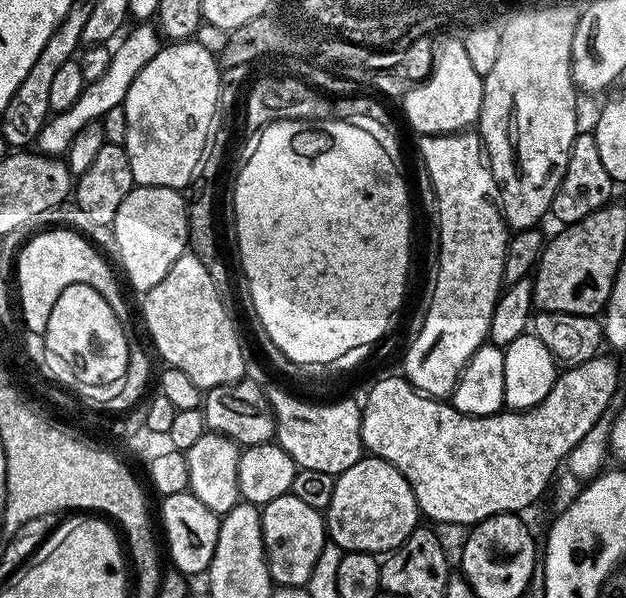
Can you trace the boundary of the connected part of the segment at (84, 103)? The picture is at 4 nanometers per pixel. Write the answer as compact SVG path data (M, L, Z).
M140 21L135 26L136 28L132 32L129 30L112 47L110 65L106 68L106 73L102 73L102 77L98 77L98 81L85 83L84 91L78 97L78 101L74 101L74 105L70 105L70 109L55 112L44 124L44 128L38 133L34 144L35 150L39 154L63 156L70 149L70 141L74 141L74 137L78 137L80 129L103 119L106 113L110 113L110 109L124 106L124 98L126 93L130 93L130 85L134 85L134 77L138 77L138 73L142 73L142 69L146 69L146 65L150 65L150 61L154 61L154 57L162 46L162 36L151 22Z

